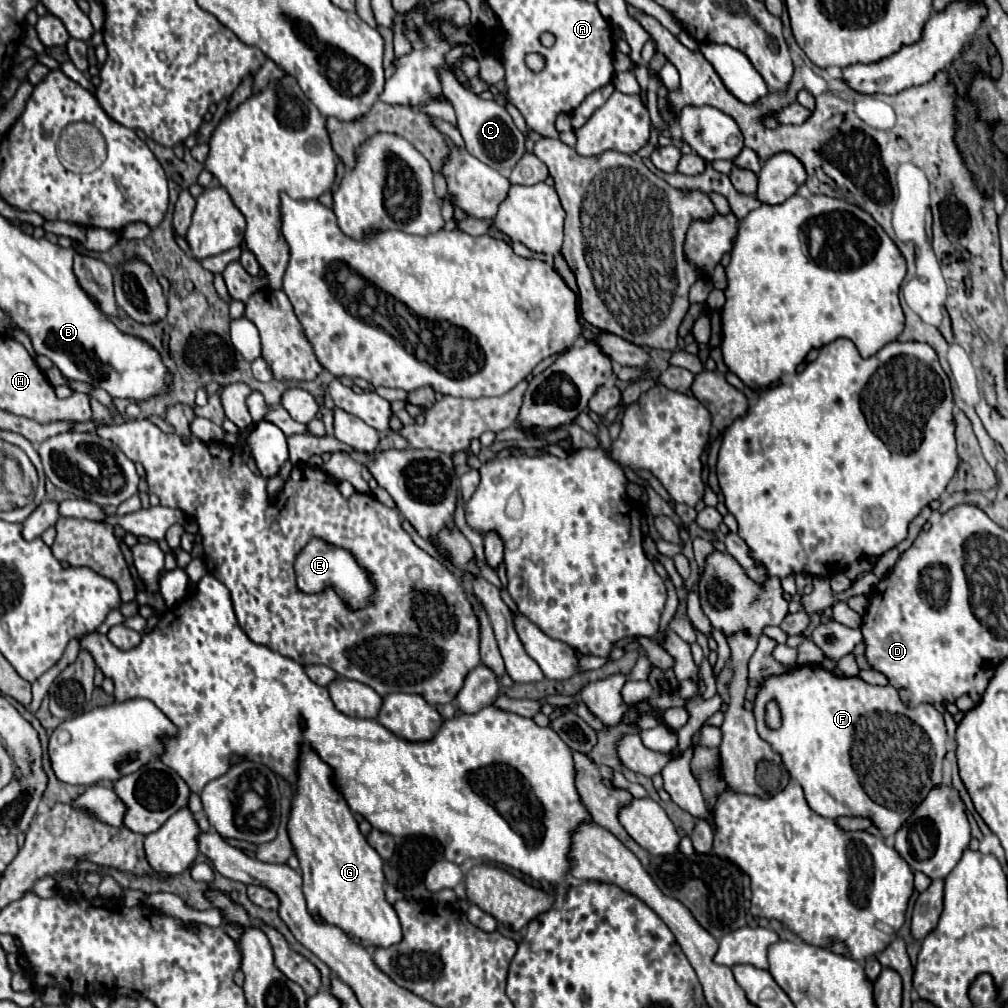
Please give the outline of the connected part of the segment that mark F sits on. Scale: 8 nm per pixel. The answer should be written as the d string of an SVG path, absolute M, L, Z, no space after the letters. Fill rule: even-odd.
M798 665L786 673L770 675L758 687L754 717L758 723L758 735L782 757L790 777L802 785L810 809L822 817L870 817L880 829L882 837L888 837L902 827L928 791L942 783L942 759L946 755L946 725L942 713L930 703L916 707L904 705L900 691L892 685L878 687L862 681L860 677L840 677L826 671L822 665ZM770 699L776 699L782 711L782 727L776 731L768 729L764 721L764 709ZM862 777L868 779L870 789L874 791L868 793L864 789Z

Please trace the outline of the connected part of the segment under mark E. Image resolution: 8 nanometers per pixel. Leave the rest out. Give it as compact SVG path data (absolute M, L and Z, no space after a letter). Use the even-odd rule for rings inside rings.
M310 539L306 547L296 555L294 559L294 571L296 571L296 587L302 593L322 593L324 589L334 589L340 599L344 599L346 607L350 609L364 609L372 603L372 597L376 593L372 573L368 573L364 567L356 563L356 557L342 547L334 547L322 539Z

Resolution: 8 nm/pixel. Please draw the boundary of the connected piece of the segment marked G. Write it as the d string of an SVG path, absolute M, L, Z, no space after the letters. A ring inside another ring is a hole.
M302 745L298 755L296 785L288 819L288 837L300 861L304 897L310 913L318 921L340 927L354 935L364 947L388 947L402 939L402 929L394 907L384 899L384 873L380 855L368 845L358 823L336 789L334 771L312 747Z

